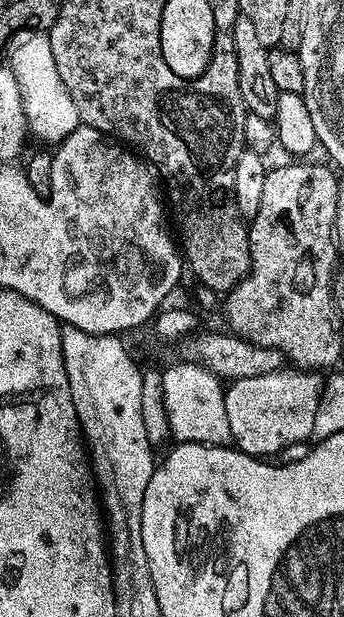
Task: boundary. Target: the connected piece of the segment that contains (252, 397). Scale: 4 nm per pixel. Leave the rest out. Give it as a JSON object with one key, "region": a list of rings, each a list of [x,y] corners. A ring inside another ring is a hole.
{"region":[[[314,370],[286,371],[260,374],[260,378],[240,378],[225,389],[232,444],[238,451],[274,458],[277,452],[313,437],[323,377]]]}

